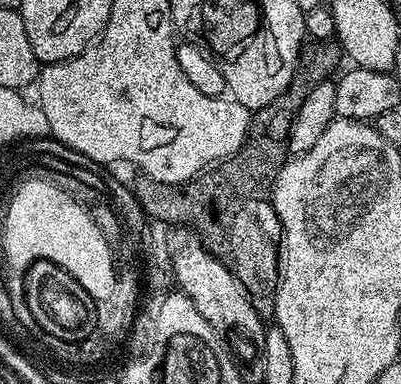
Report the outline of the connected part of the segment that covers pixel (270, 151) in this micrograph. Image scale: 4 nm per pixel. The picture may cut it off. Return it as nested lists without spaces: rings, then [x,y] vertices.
[[[316,65],[313,69],[297,68],[292,76],[292,81],[288,84],[282,95],[274,99],[266,107],[255,110],[251,114],[249,124],[252,126],[253,134],[249,138],[248,145],[245,145],[244,152],[236,157],[235,161],[229,161],[223,168],[211,173],[211,176],[204,177],[203,180],[193,182],[193,185],[185,186],[182,183],[162,183],[154,181],[150,177],[141,176],[140,182],[134,185],[134,192],[138,203],[144,209],[145,218],[157,217],[160,221],[165,221],[171,227],[183,227],[191,229],[193,233],[200,236],[200,241],[205,248],[221,261],[237,277],[252,301],[261,319],[272,319],[276,316],[276,284],[280,276],[278,275],[278,263],[280,262],[280,249],[215,249],[214,235],[222,235],[224,231],[234,225],[232,221],[236,219],[238,211],[254,211],[252,215],[270,215],[272,206],[272,185],[276,182],[278,171],[283,167],[285,161],[289,160],[288,140],[290,139],[290,127],[294,123],[294,115],[298,115],[298,107],[302,107],[302,99],[310,95],[310,91],[325,76],[324,69]]]

